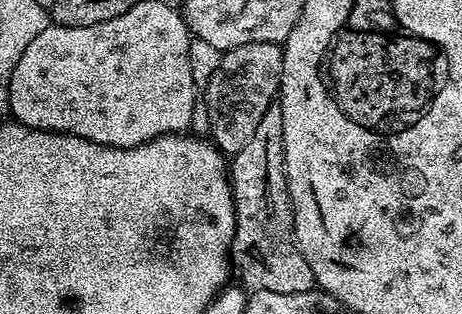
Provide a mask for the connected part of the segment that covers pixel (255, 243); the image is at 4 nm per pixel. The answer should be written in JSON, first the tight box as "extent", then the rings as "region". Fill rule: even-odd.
{"extent":[229,105,316,293],"region":[[[272,105],[261,117],[253,137],[229,163],[231,196],[235,199],[235,236],[231,242],[230,262],[243,274],[252,288],[277,293],[305,293],[316,286],[309,261],[299,252],[295,240],[295,218],[287,188],[285,137],[281,109]]]}

